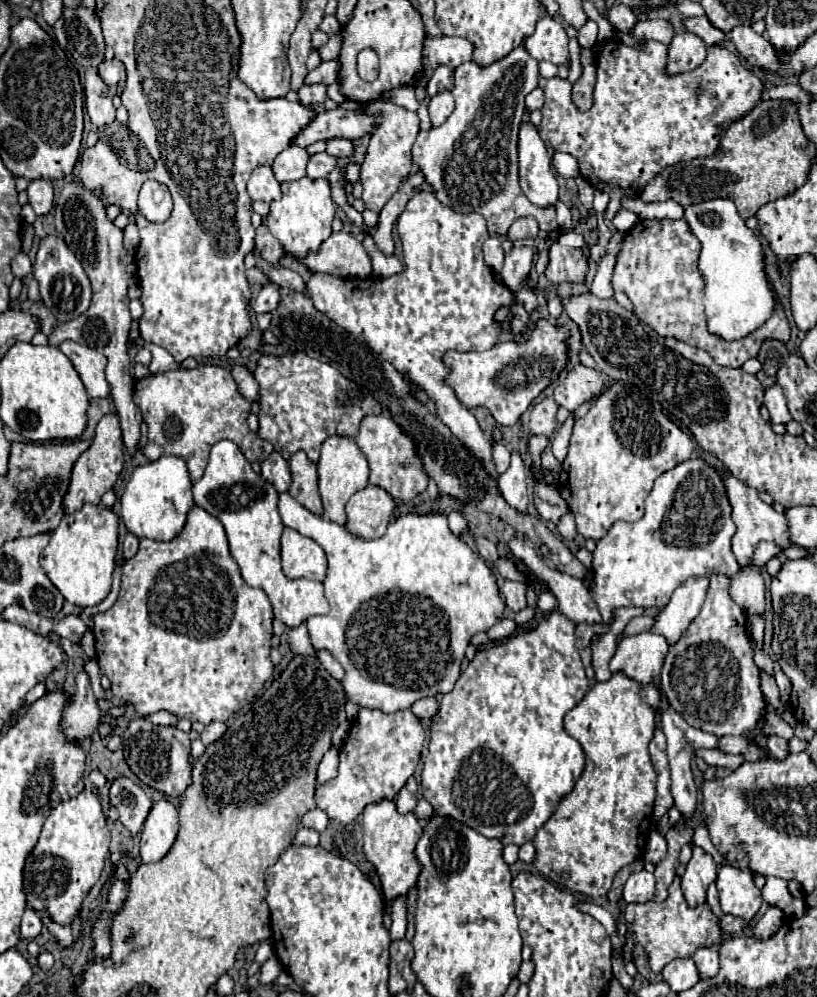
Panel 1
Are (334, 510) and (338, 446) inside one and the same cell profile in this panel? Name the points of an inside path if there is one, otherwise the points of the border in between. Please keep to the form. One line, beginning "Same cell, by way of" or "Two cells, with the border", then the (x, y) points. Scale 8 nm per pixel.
Same cell, by way of (335, 478)

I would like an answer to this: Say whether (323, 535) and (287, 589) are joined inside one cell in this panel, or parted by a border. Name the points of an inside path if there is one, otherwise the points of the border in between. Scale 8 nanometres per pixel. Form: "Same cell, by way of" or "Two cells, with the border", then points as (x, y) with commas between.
Two cells, with the border (306, 622), (311, 616), (329, 613), (330, 606), (324, 595), (324, 584), (322, 581)

